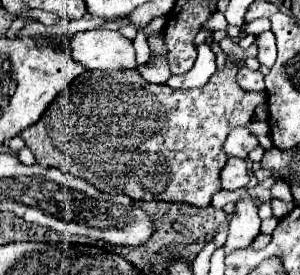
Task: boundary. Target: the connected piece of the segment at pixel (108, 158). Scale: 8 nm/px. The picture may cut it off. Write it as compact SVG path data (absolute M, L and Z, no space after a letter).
M230 61L226 63L224 71L216 71L210 81L200 87L200 89L188 89L188 91L176 91L168 85L152 85L148 81L144 81L140 77L138 71L134 69L120 69L120 71L84 71L80 77L76 77L50 105L48 109L44 111L44 115L38 119L38 123L34 123L32 127L24 129L20 133L20 137L24 139L26 147L36 155L36 161L42 165L42 167L56 167L56 169L62 169L66 173L72 173L76 177L82 177L86 179L88 183L96 185L96 189L100 189L102 193L110 193L110 195L116 195L116 193L122 193L122 195L128 195L132 197L134 201L182 201L182 203L188 203L188 205L194 205L194 207L206 207L210 205L210 199L216 191L220 191L220 171L222 167L226 165L226 159L228 155L222 151L222 143L224 139L228 137L228 133L236 127L246 127L256 111L258 105L262 105L266 101L266 93L264 91L244 91L238 81L236 81L236 75L238 75L238 69L236 65L232 65Z

